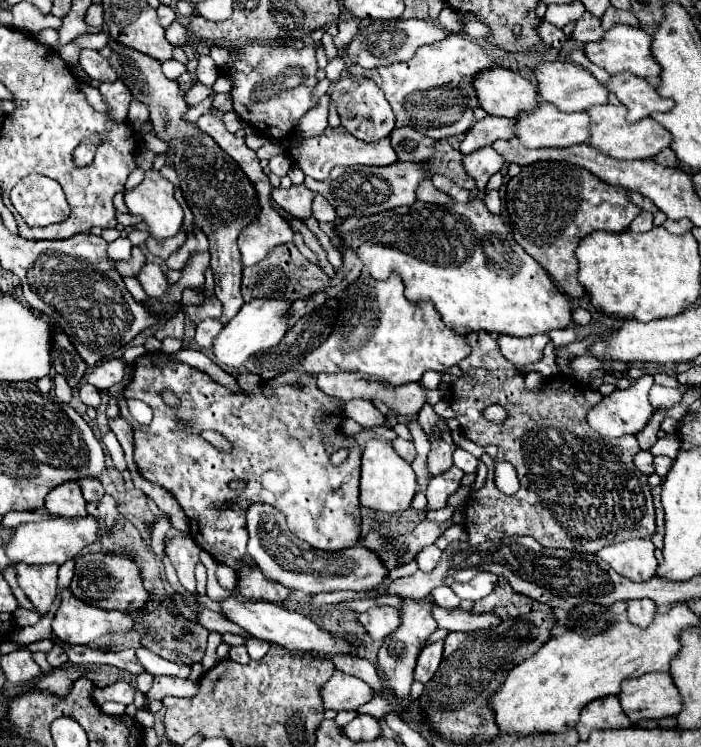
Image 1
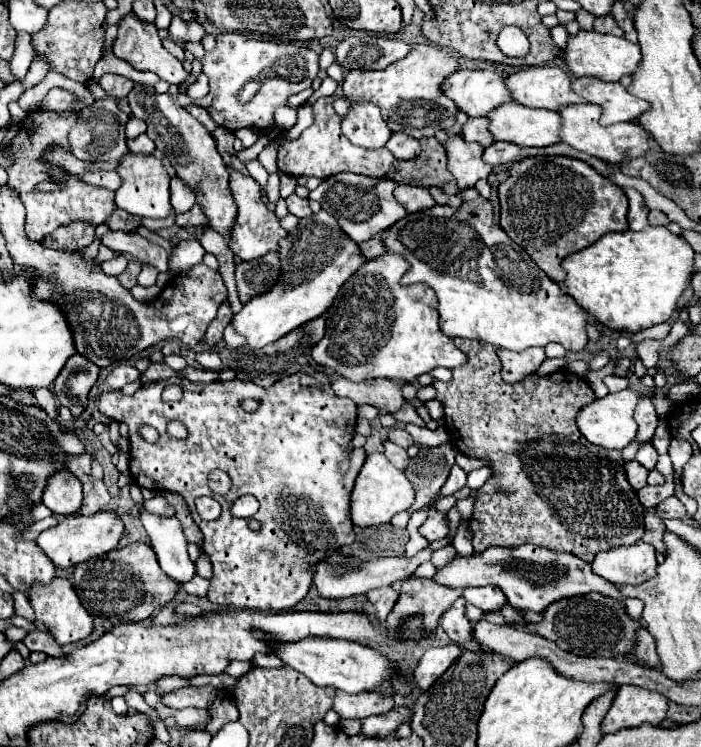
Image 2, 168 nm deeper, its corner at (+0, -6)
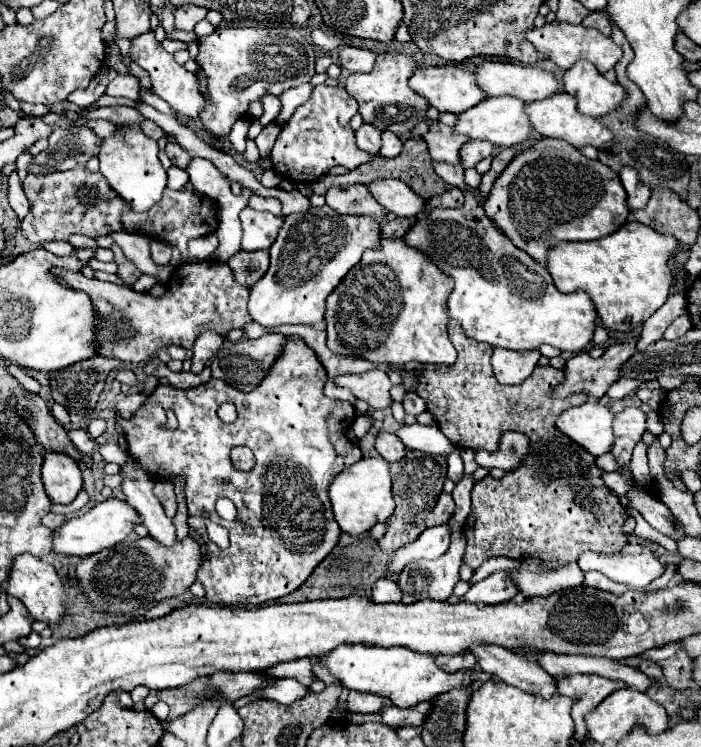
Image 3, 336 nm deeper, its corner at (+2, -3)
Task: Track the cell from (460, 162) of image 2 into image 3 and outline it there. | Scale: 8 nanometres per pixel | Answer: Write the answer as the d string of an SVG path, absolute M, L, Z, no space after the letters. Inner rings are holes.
M433 122L429 126L429 132L425 136L421 136L427 144L429 156L437 162L449 162L449 164L459 164L459 156L457 150L461 148L461 144L467 140L465 136L453 136L453 130L441 122Z

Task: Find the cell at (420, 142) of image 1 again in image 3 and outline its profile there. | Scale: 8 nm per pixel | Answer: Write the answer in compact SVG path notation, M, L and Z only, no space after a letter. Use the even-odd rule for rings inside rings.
M385 130L385 132L381 132L381 156L389 156L389 158L393 158L393 156L397 156L399 152L401 152L401 148L403 148L403 142L393 134L393 132L389 132L389 130Z

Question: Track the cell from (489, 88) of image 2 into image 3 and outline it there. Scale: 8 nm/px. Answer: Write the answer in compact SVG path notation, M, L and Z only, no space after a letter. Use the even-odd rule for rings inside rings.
M419 66L413 76L409 78L409 86L427 98L429 106L437 108L439 112L453 112L453 114L461 114L467 108L471 108L473 104L485 100L485 92L481 92L481 88L477 88L477 84L473 84L473 72L463 70L463 68L455 68L455 66Z

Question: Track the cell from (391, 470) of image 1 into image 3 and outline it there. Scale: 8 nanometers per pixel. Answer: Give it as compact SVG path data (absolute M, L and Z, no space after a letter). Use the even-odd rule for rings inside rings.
M381 456L375 458L361 458L359 462L351 464L343 472L337 474L329 488L335 520L343 532L351 536L359 536L369 532L377 522L387 522L387 518L395 510L393 494L391 494L391 476L389 476L389 462Z

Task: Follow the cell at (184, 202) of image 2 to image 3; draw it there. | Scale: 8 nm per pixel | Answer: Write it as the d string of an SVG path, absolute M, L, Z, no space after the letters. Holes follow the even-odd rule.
M171 166L167 170L167 188L171 188L171 190L183 190L187 182L189 182L189 176L187 176L185 170L181 170L177 166Z

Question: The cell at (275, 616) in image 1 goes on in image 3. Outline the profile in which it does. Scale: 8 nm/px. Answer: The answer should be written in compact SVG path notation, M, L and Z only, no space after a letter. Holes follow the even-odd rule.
M339 646L327 656L319 658L323 666L331 670L333 676L337 676L345 688L355 692L369 692L377 696L389 698L399 708L413 708L423 700L433 700L435 696L441 696L445 692L451 692L453 688L465 688L473 682L487 682L491 680L489 674L477 672L477 670L465 670L465 672L445 672L437 668L435 658L431 654L421 654L411 648L393 646L393 648L379 648L379 646Z

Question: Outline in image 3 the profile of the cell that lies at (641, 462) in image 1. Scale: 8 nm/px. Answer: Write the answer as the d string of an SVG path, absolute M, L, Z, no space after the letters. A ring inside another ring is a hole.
M617 472L601 474L601 478L603 478L605 486L609 488L609 492L615 494L615 496L619 496L619 498L625 496L625 494L633 488L633 478L629 478L629 476L621 476L621 474L617 474Z

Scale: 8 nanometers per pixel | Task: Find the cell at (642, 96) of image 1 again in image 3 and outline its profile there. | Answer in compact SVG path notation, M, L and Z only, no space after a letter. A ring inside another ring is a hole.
M587 60L575 62L573 68L563 74L563 88L575 96L577 110L593 118L605 116L625 98L625 90L619 84L609 82Z

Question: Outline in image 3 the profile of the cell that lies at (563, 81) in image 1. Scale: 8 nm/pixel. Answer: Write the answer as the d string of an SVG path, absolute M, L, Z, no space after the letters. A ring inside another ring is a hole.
M483 62L475 68L475 80L487 96L515 96L523 102L543 100L559 92L553 74L515 62Z

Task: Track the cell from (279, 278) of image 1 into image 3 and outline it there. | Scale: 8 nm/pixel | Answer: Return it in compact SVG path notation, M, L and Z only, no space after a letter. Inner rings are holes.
M241 250L235 256L231 256L227 264L231 266L235 280L239 284L253 288L265 274L265 270L269 268L269 252L267 250L257 250L257 252Z

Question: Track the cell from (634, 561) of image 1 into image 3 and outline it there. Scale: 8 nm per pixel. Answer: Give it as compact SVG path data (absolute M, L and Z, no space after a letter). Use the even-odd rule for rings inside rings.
M631 540L631 544L617 554L585 552L579 556L577 564L583 572L597 570L613 582L627 584L629 588L637 590L647 588L655 578L665 572L665 566L655 558L651 548L645 544L641 546L635 540Z

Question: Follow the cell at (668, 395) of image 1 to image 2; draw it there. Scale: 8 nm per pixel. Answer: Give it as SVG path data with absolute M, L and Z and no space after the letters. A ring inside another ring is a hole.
M639 399L637 407L635 407L635 421L639 423L637 439L651 441L651 437L655 433L655 427L657 427L657 421L659 421L655 405L653 405L651 399Z

